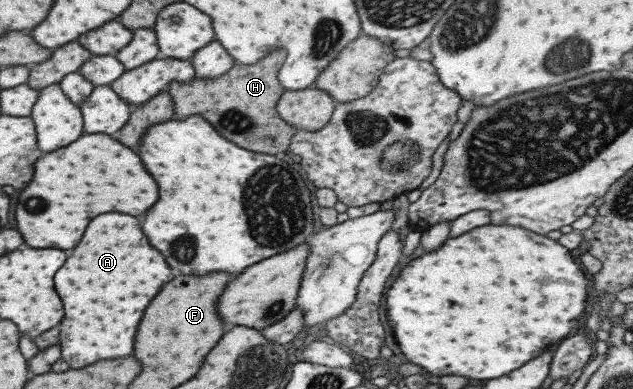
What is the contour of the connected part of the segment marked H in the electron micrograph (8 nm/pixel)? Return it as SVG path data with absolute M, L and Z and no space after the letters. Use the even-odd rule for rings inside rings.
M275 50L261 62L253 65L235 63L229 72L219 78L193 78L191 82L173 82L166 89L174 102L174 118L185 120L193 114L201 115L219 130L227 140L247 150L259 150L261 154L286 156L295 126L285 122L277 114L277 105L285 87L279 82L278 72L285 60L283 50ZM229 116L229 118L223 118Z

